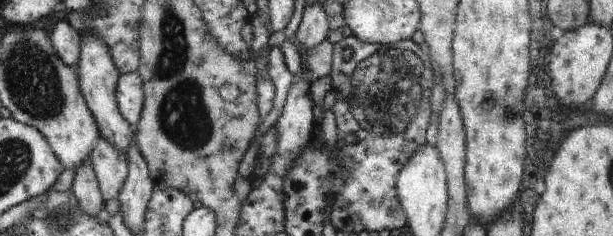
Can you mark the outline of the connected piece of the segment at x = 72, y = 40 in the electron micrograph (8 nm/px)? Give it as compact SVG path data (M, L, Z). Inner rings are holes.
M66 21L56 23L50 41L57 53L57 57L67 65L67 67L77 68L81 49L81 39L79 33Z

